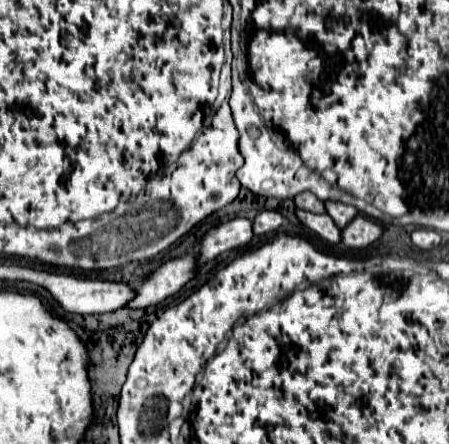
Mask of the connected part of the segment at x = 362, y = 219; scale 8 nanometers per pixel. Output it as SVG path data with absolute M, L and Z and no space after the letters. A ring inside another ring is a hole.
M358 214L348 226L342 228L342 242L348 248L366 248L374 240L378 240L382 228L364 214Z

